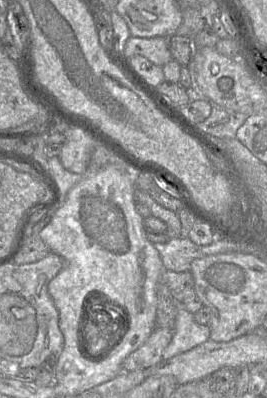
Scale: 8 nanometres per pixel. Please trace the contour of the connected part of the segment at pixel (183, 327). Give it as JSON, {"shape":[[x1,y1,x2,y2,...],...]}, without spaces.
{"shape":[[179,304,175,328,169,345,162,354,163,360,187,352,210,338,210,327,200,325,194,319,194,314,187,311,184,304]]}

